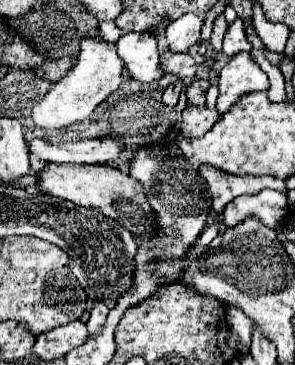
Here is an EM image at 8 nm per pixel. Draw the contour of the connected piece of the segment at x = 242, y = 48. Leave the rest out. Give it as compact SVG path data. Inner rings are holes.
M236 18L232 24L228 24L228 30L224 34L224 42L222 42L222 52L226 56L234 56L238 52L250 52L252 44L246 40L246 32L244 32L244 24L240 18Z

